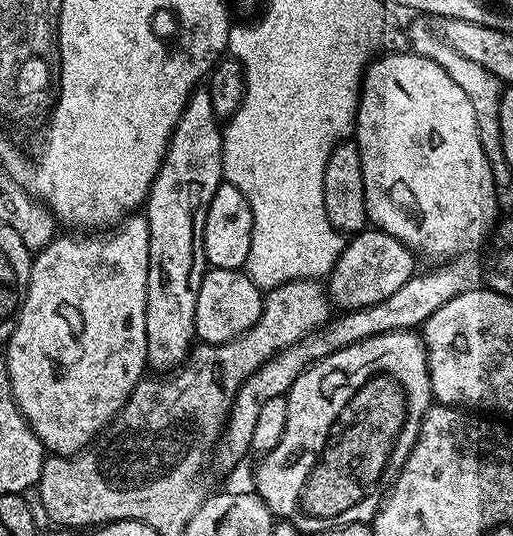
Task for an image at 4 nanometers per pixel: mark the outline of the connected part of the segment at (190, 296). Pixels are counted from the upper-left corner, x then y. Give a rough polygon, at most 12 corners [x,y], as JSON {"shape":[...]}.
{"shape":[[209,89],[195,90],[144,203],[146,360],[181,366],[224,181]]}

